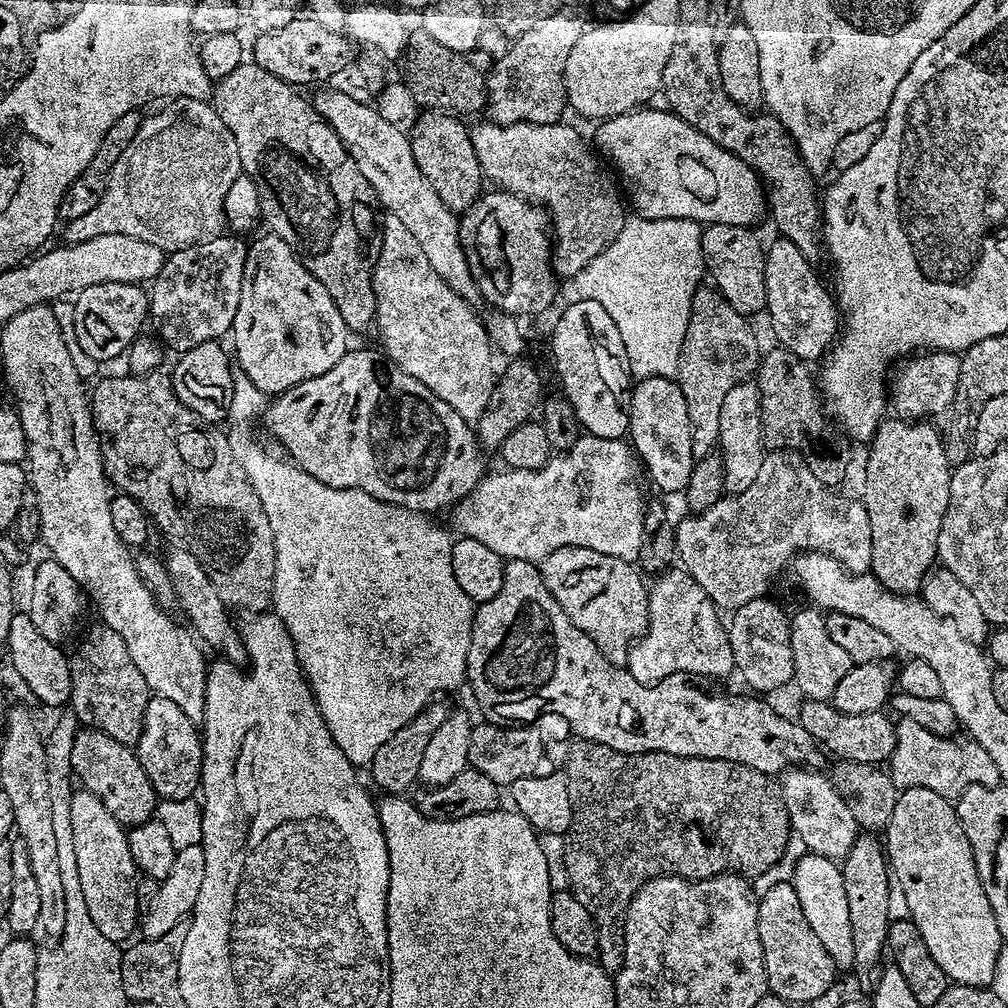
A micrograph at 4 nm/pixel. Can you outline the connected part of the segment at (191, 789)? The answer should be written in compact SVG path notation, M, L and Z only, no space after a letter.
M152 696L149 699L146 706L144 729L140 735L140 741L134 745L134 751L136 757L140 760L142 770L146 770L157 797L166 800L187 800L197 795L204 774L204 741L202 732L198 727L197 721L186 718L186 714L182 714L181 708L174 702L170 702L170 698Z

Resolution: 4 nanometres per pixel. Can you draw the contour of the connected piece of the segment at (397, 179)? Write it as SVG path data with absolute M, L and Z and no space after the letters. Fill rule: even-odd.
M320 90L314 99L316 113L338 134L344 143L344 149L354 158L358 170L362 170L362 178L370 182L376 191L379 203L384 204L384 212L399 218L406 225L406 230L414 234L418 246L422 246L430 266L467 304L479 305L482 300L482 288L476 285L472 277L473 265L460 244L460 220L457 213L452 212L438 194L434 194L434 186L426 182L422 170L418 170L418 162L414 162L411 139L405 132L392 126L382 118L371 103L363 104L349 95L331 90Z

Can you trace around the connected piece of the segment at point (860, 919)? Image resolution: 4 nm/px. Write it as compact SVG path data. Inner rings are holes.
M872 834L857 835L854 846L850 846L850 854L842 862L844 881L846 882L846 903L850 909L850 934L854 934L854 972L860 976L877 975L882 961L886 956L886 945L888 942L888 925L890 923L890 865L883 843L876 841L877 837Z

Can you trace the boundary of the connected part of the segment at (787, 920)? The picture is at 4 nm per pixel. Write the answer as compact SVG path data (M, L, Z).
M790 882L772 884L759 897L758 906L758 936L762 938L762 954L766 962L766 978L768 991L771 995L782 998L789 1005L811 1005L814 998L819 998L825 990L830 990L837 983L838 969L834 958L826 952L826 946L814 935L810 922L806 922L806 914L802 910L802 902L798 902L798 894Z

